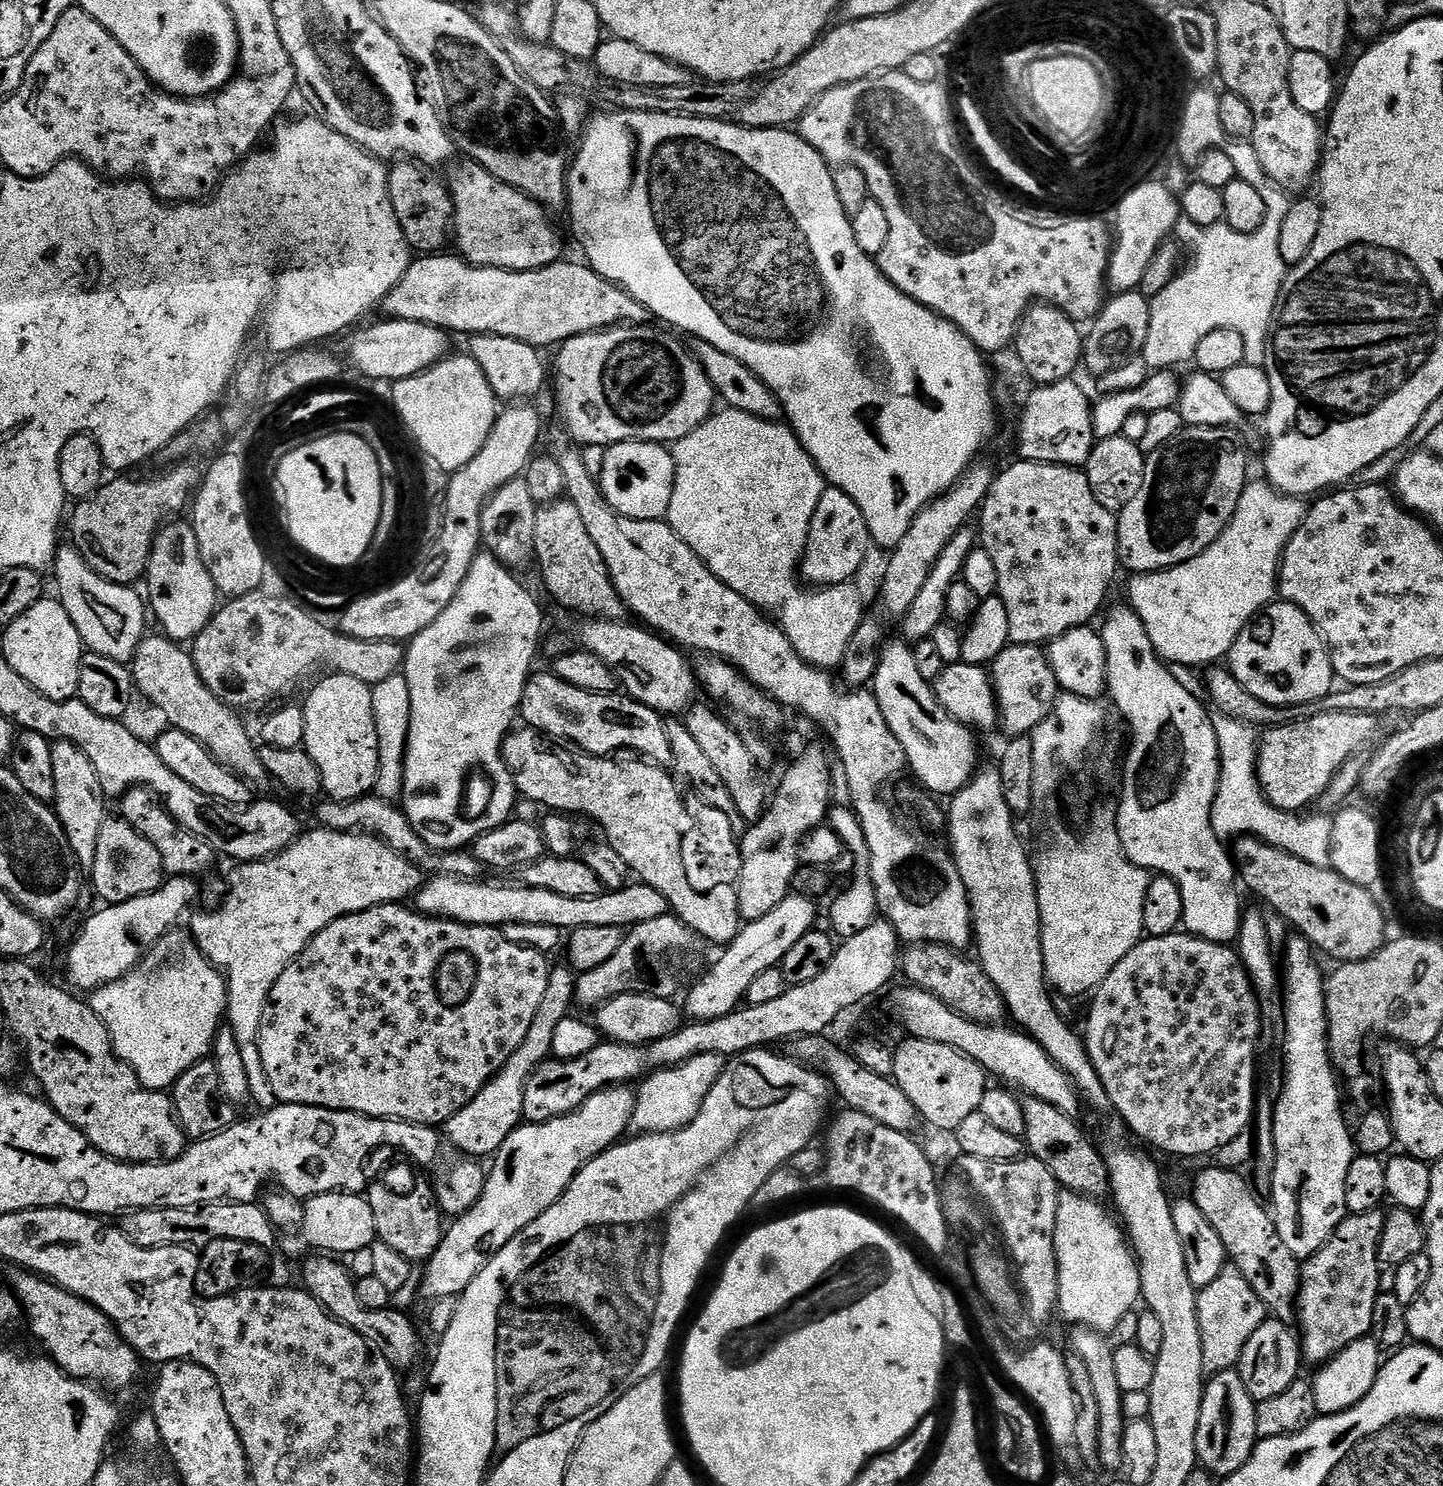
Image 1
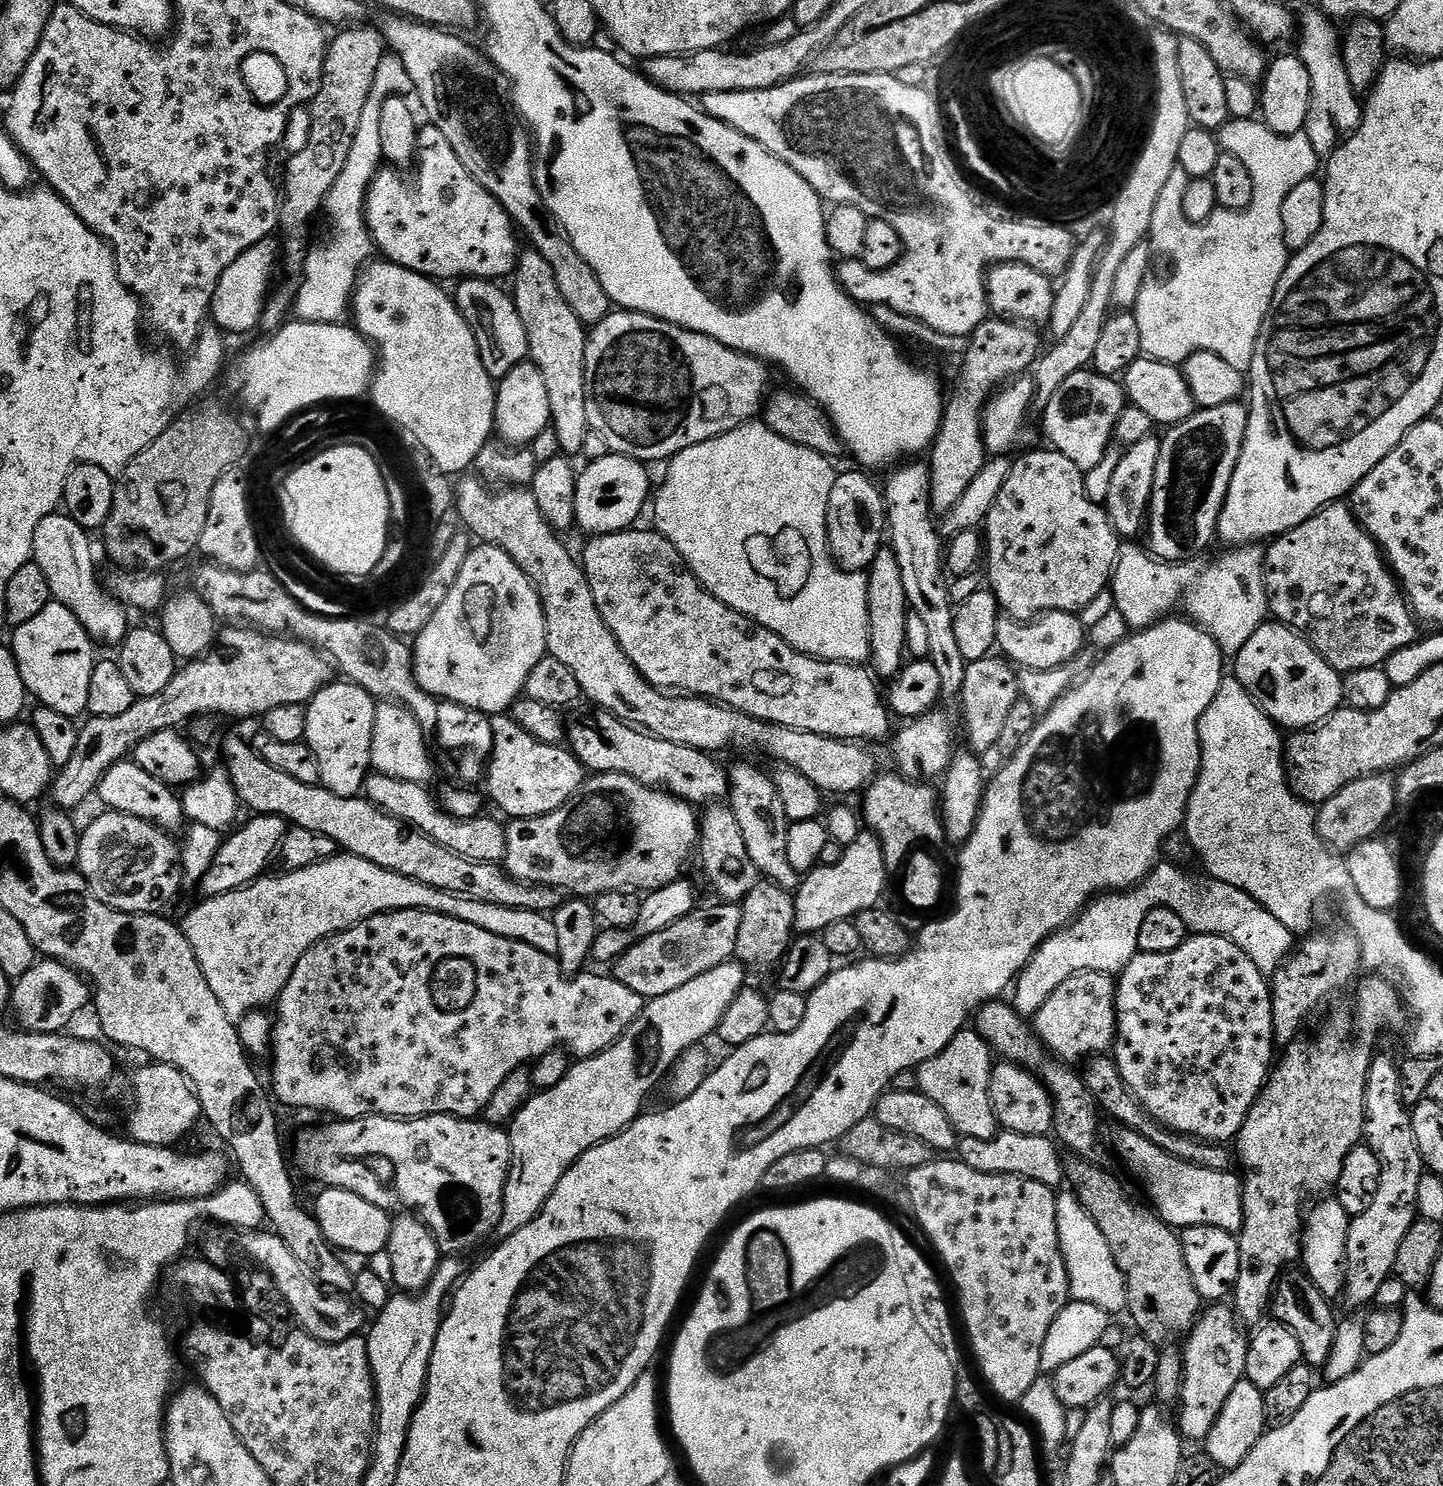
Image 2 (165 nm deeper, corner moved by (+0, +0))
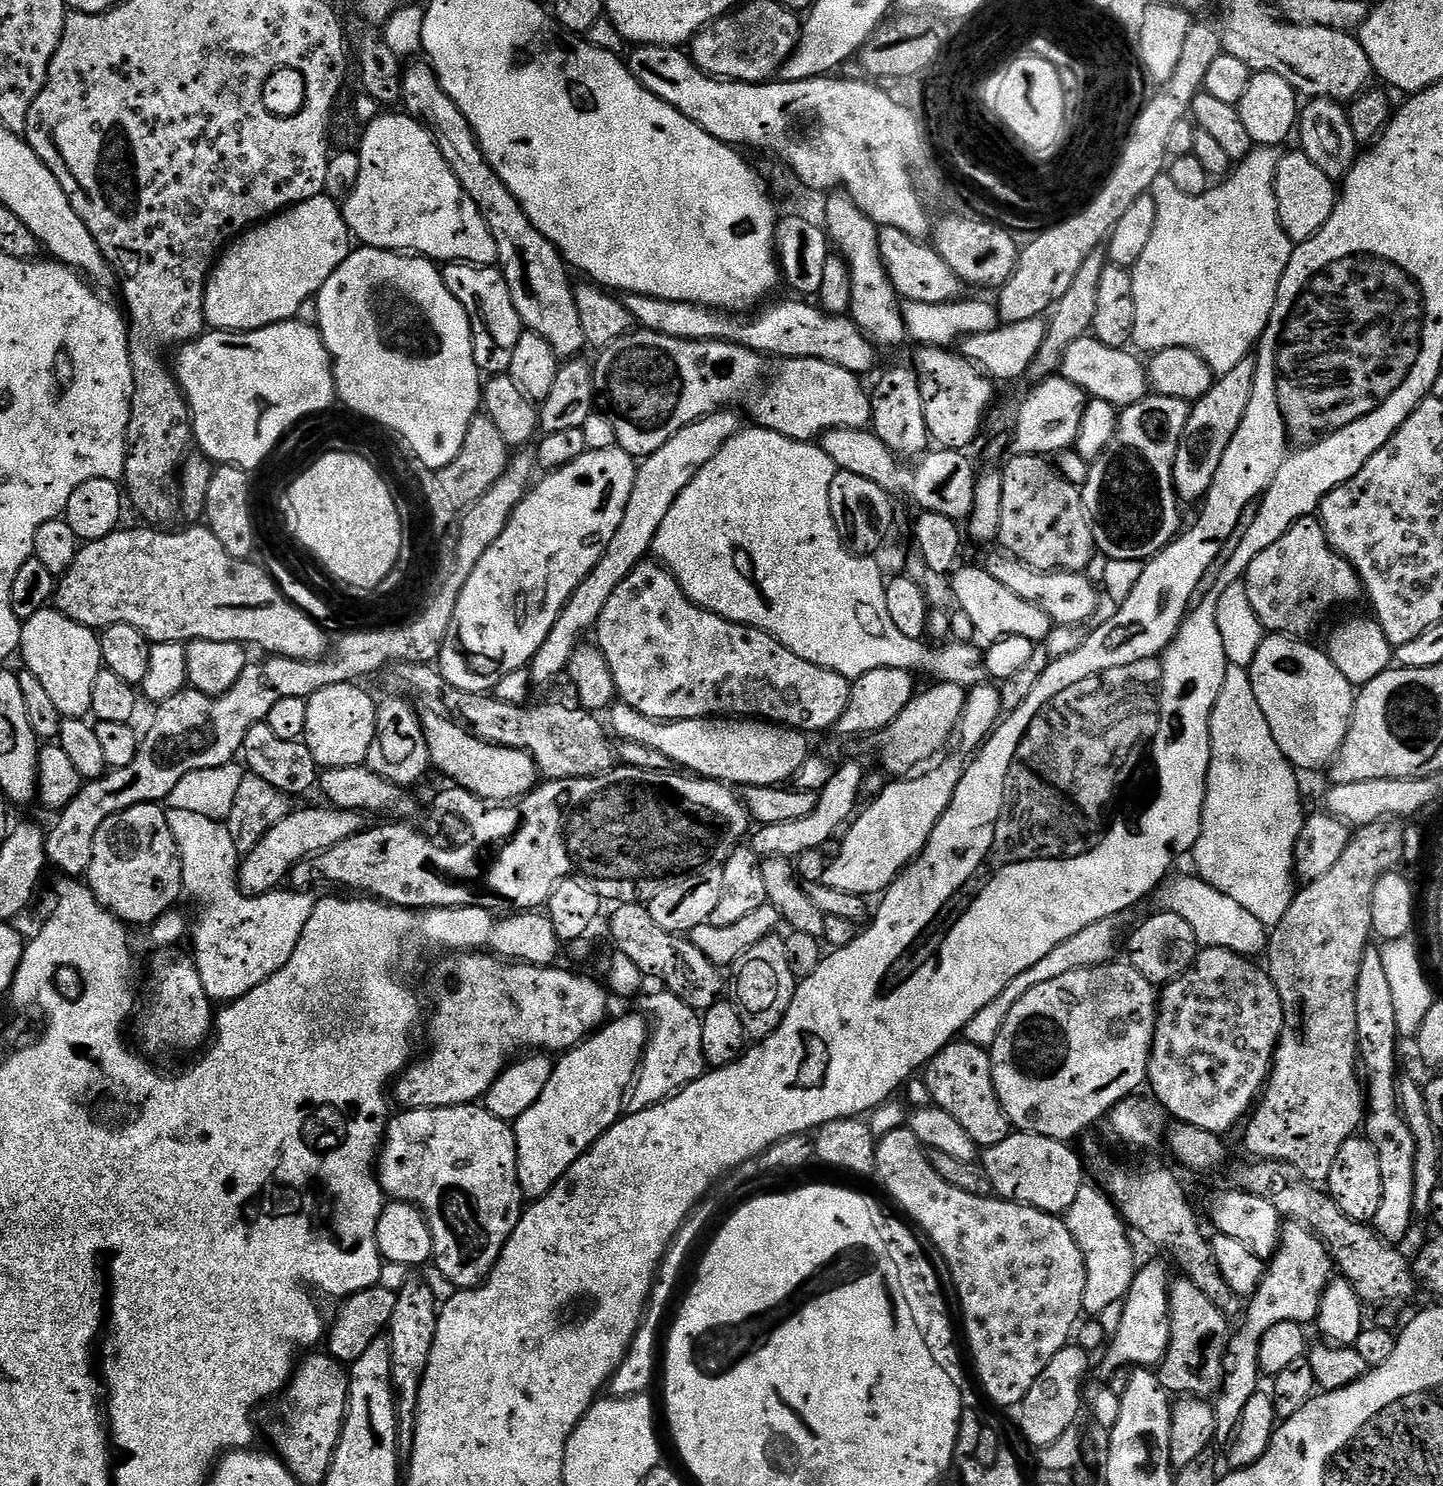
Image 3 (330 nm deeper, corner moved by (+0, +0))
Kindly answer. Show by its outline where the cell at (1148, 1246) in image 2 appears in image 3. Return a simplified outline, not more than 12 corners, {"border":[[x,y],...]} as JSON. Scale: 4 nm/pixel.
{"border":[[1194,1282],[1168,1289],[1170,1394],[1212,1398],[1224,1377],[1224,1315]]}

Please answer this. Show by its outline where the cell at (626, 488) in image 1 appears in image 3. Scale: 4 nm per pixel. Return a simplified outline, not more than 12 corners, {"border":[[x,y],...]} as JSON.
{"border":[[619,446],[541,475],[458,594],[438,661],[528,668],[622,520]]}

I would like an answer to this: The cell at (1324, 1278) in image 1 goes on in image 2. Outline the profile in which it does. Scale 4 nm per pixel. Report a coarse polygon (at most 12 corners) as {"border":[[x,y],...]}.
{"border":[[1373,1055],[1363,1143],[1382,1178],[1350,1219],[1343,1303],[1394,1276],[1426,1175],[1400,1065]]}

